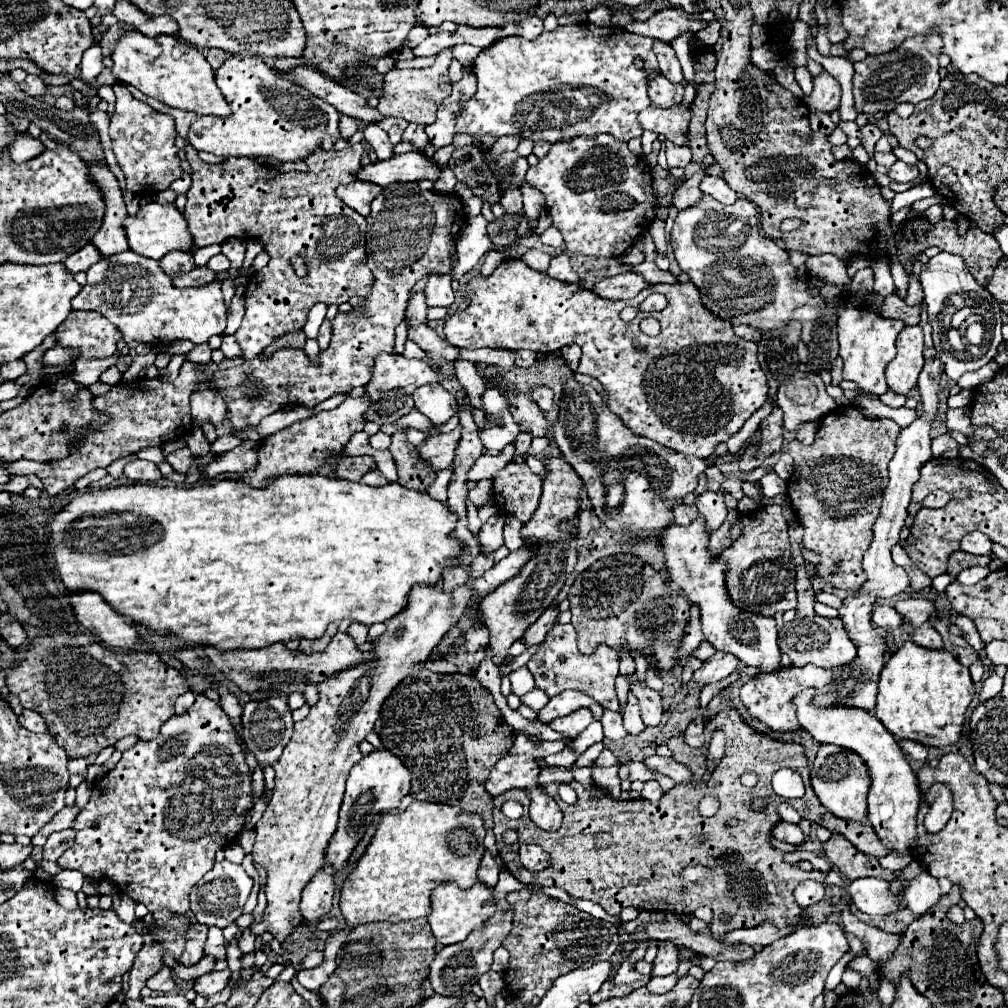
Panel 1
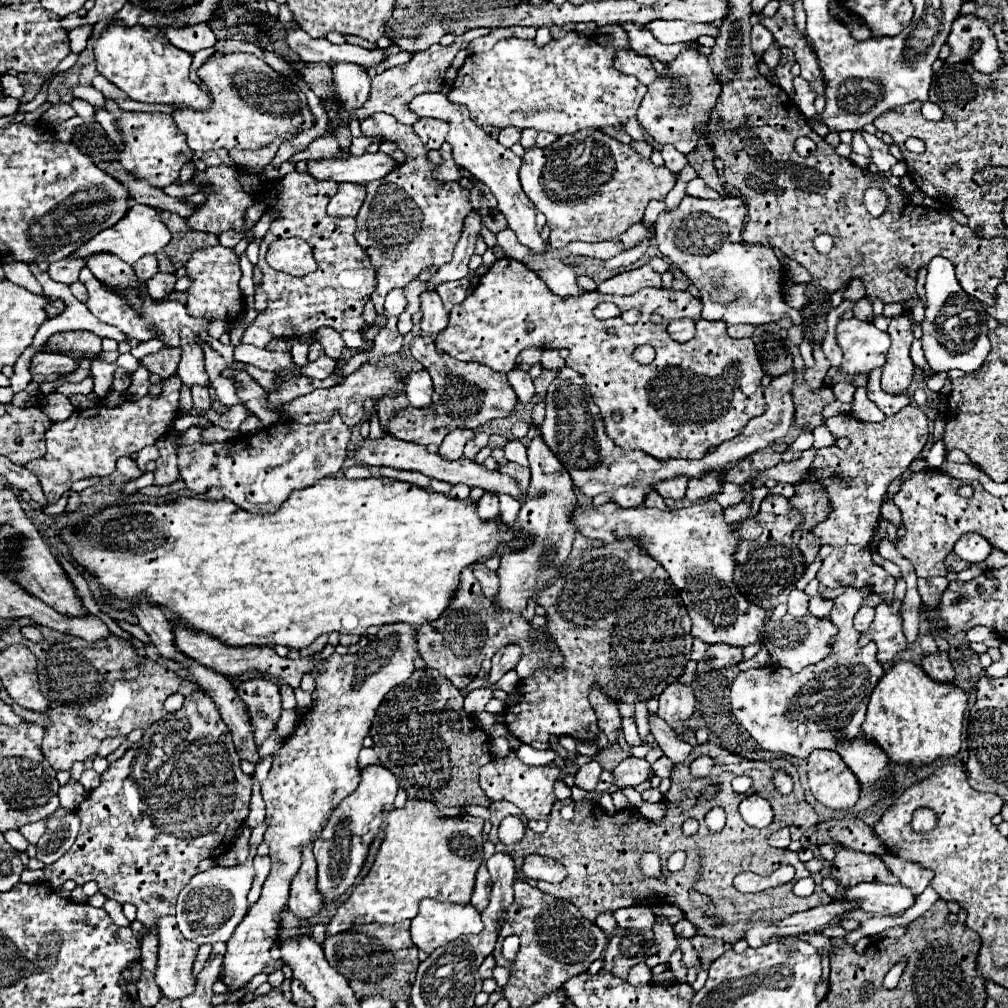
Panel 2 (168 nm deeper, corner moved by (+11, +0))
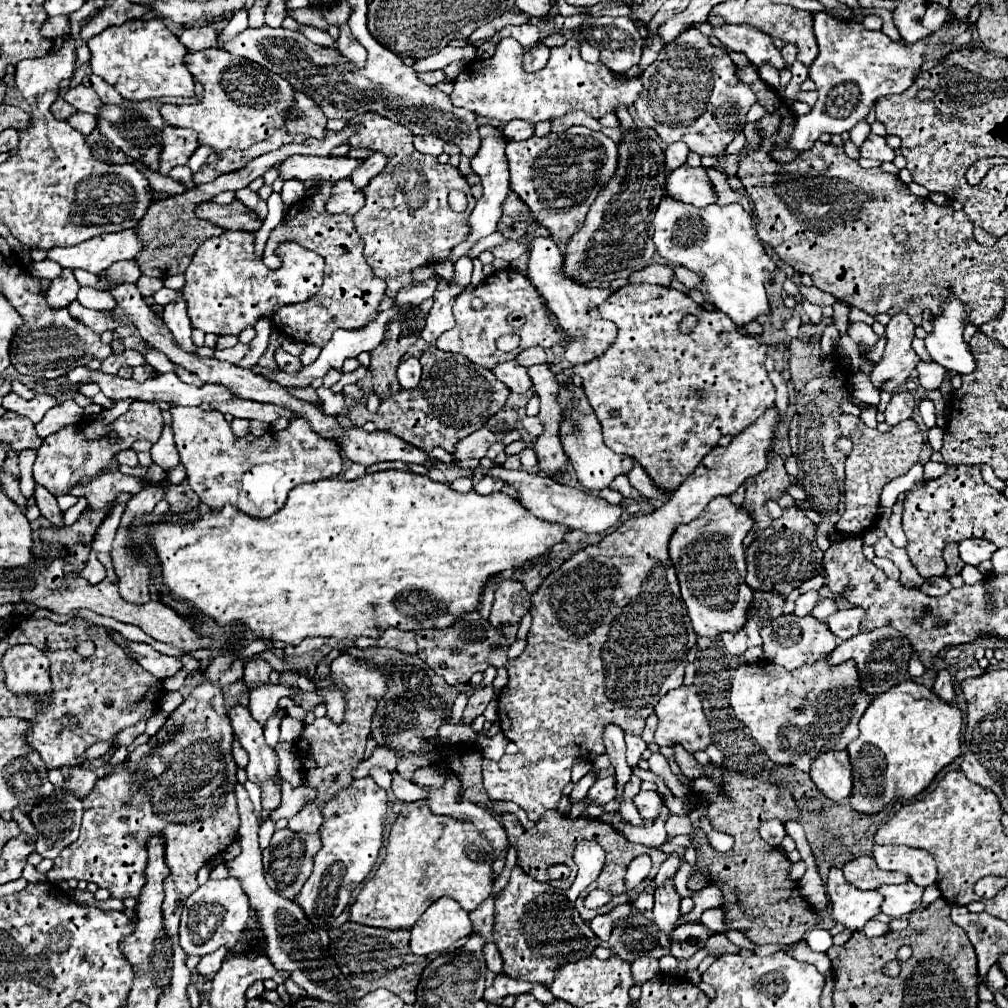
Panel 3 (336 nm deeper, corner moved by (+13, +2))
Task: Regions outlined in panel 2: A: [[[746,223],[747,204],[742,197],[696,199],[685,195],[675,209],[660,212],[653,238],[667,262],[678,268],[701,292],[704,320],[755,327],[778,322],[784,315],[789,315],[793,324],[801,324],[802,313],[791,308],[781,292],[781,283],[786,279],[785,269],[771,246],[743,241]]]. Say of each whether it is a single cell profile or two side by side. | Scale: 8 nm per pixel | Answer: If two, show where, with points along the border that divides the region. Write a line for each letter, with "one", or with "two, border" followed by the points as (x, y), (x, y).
A: one

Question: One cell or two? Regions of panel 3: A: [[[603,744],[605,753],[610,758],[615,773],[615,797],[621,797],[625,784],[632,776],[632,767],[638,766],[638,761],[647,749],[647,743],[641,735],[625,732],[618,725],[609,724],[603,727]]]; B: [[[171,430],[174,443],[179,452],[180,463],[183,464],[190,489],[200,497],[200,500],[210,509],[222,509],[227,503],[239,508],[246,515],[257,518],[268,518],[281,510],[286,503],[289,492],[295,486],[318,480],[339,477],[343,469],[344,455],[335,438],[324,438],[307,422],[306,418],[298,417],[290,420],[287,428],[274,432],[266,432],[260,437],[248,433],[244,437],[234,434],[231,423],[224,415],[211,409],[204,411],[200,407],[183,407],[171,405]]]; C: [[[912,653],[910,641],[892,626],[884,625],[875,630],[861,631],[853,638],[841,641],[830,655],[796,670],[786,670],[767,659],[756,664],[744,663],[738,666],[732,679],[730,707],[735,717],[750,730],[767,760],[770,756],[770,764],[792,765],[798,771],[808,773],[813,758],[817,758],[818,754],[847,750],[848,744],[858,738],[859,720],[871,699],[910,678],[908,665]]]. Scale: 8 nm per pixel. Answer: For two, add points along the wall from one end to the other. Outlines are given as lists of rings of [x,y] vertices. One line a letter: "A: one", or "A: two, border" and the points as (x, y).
A: two, border (626, 732), (624, 734), (625, 758), (631, 767)
B: one
C: two, border (829, 655), (831, 664), (848, 658), (854, 662), (860, 686), (870, 699)

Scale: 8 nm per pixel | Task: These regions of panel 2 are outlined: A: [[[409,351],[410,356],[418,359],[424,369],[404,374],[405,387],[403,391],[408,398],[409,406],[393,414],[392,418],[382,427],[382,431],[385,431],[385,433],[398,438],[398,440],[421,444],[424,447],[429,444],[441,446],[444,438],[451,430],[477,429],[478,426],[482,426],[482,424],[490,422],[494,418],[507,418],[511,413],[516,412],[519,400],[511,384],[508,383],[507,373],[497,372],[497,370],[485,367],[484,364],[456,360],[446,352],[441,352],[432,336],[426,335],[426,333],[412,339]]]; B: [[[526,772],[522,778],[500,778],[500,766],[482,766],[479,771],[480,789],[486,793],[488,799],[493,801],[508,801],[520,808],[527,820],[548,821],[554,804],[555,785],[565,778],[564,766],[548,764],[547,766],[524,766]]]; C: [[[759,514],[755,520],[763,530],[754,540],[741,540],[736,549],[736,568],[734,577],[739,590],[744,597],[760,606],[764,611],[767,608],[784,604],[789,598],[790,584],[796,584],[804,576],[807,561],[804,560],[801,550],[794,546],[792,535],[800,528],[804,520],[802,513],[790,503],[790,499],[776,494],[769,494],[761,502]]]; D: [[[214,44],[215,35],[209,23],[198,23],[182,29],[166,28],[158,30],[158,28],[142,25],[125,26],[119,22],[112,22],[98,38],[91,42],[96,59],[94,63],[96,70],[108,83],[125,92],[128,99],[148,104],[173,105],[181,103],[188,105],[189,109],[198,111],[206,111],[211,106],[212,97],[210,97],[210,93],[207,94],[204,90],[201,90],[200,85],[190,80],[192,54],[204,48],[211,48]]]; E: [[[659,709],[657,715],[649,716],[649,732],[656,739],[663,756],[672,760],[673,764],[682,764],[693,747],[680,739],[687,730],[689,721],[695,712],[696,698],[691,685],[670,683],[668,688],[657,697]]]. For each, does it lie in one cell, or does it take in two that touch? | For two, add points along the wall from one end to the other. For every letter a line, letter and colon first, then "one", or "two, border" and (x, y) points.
A: two, border (424, 368), (432, 383), (431, 401), (425, 407), (409, 405)
B: one
C: one
D: two, border (162, 30), (165, 37), (175, 47), (191, 54)
E: two, border (657, 715), (668, 724), (679, 735)

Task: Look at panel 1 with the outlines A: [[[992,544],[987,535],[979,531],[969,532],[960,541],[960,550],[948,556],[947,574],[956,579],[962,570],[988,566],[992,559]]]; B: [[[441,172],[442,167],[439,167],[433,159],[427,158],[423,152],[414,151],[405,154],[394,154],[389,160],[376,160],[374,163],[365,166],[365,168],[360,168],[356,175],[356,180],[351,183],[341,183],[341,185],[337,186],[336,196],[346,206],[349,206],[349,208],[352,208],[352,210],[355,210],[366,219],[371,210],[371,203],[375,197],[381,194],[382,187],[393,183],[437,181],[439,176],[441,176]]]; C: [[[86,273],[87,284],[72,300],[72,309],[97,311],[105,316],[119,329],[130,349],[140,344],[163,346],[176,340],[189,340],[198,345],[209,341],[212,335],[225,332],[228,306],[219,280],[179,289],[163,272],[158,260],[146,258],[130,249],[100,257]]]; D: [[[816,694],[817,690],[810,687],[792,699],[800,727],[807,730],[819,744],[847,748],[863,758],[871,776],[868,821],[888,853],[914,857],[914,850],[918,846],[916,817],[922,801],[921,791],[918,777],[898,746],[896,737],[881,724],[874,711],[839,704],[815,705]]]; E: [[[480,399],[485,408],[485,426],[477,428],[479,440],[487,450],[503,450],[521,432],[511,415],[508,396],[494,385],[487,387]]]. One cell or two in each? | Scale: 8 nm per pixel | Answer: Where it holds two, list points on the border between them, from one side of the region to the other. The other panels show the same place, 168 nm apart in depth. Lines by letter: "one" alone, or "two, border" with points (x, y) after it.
A: two, border (960, 550), (972, 554), (991, 555)
B: two, border (356, 179), (365, 179), (382, 186)
C: one
D: one
E: one

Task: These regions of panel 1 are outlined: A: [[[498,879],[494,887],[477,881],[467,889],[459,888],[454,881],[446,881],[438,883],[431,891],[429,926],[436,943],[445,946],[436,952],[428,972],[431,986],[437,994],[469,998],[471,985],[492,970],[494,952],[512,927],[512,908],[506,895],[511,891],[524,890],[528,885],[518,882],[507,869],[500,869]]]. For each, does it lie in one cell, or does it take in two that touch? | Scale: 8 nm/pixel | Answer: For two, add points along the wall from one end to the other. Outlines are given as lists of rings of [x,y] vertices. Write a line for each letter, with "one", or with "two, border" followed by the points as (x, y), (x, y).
A: two, border (494, 887), (495, 910), (492, 914), (479, 929), (472, 931), (461, 941), (445, 946)

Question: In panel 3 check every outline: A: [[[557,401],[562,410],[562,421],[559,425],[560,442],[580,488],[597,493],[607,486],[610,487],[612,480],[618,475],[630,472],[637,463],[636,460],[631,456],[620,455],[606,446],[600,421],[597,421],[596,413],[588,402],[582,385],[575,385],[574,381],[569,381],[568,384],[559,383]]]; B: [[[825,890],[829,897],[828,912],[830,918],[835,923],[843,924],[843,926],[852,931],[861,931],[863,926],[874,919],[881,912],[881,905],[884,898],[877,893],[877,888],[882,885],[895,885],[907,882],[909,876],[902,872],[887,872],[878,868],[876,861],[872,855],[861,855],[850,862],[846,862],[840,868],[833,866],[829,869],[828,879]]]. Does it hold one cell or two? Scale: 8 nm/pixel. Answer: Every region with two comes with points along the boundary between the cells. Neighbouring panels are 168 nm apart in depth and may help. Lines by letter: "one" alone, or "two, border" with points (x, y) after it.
A: one
B: two, border (841, 868), (843, 876), (856, 887), (874, 889), (876, 891)

